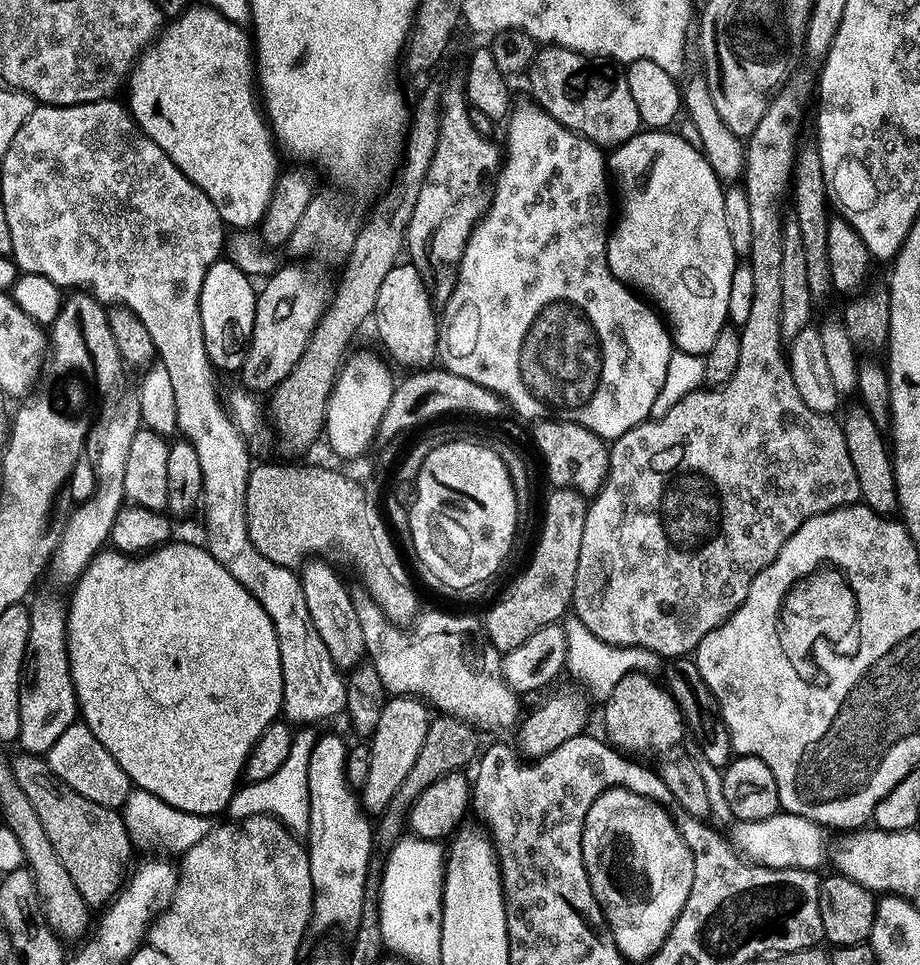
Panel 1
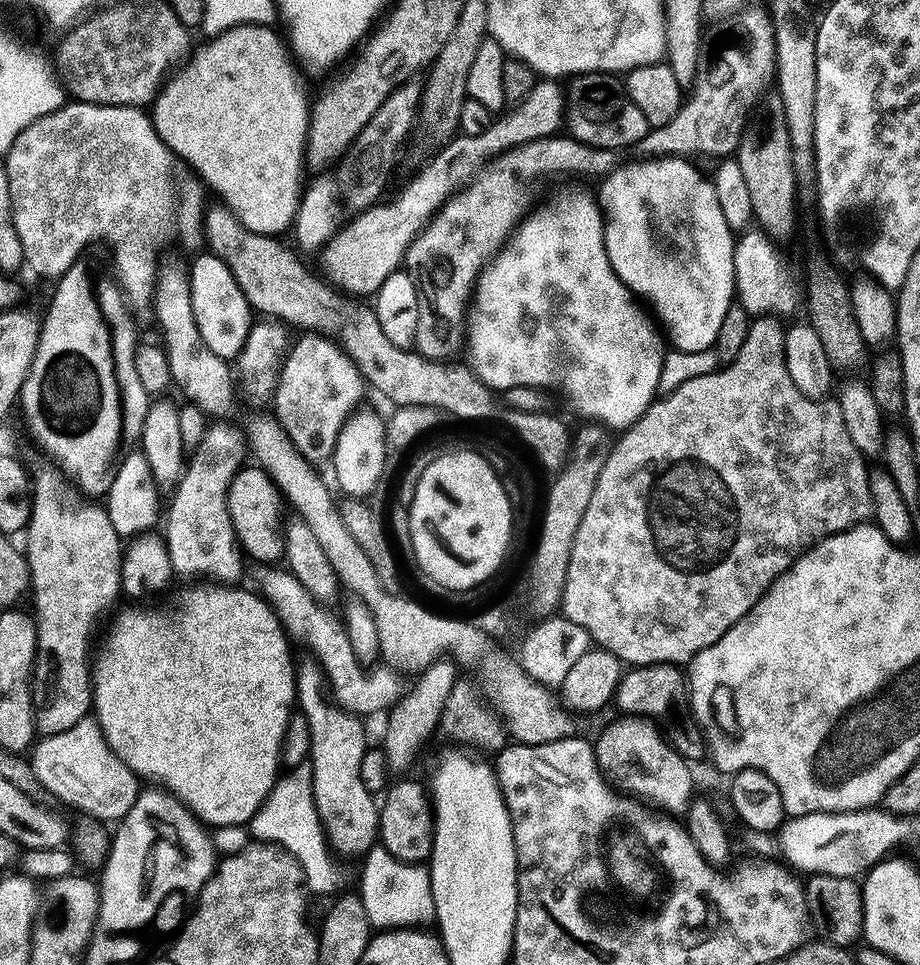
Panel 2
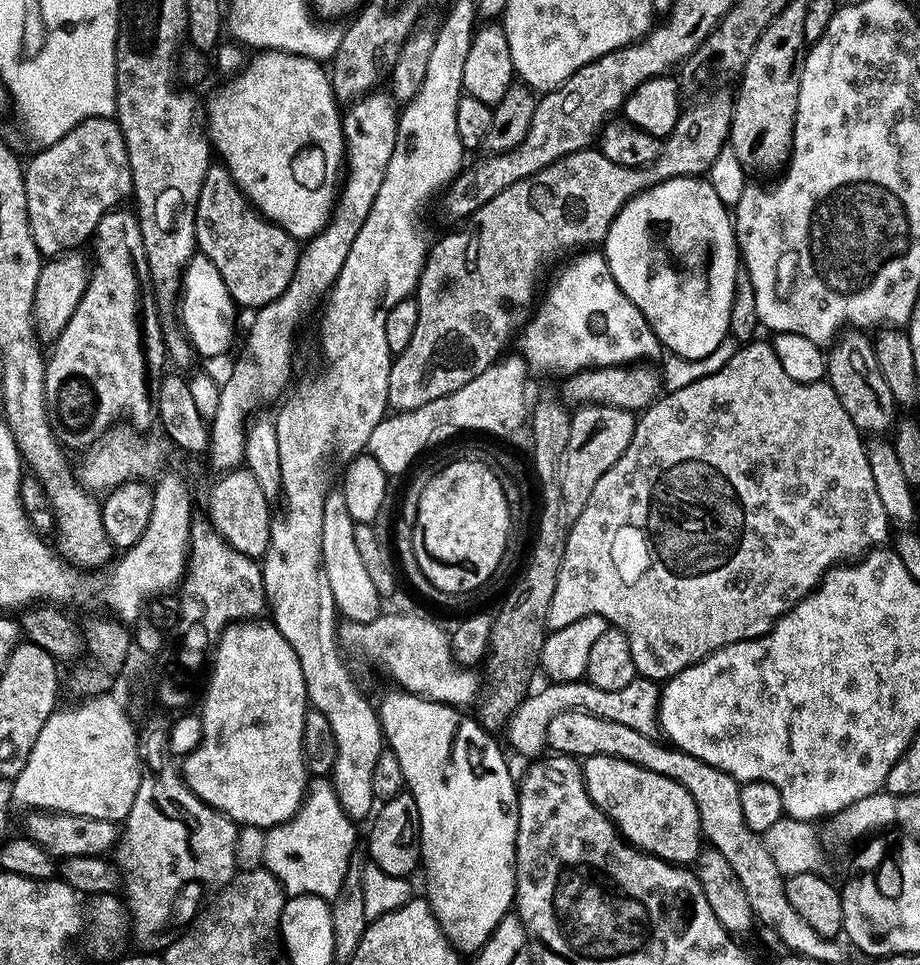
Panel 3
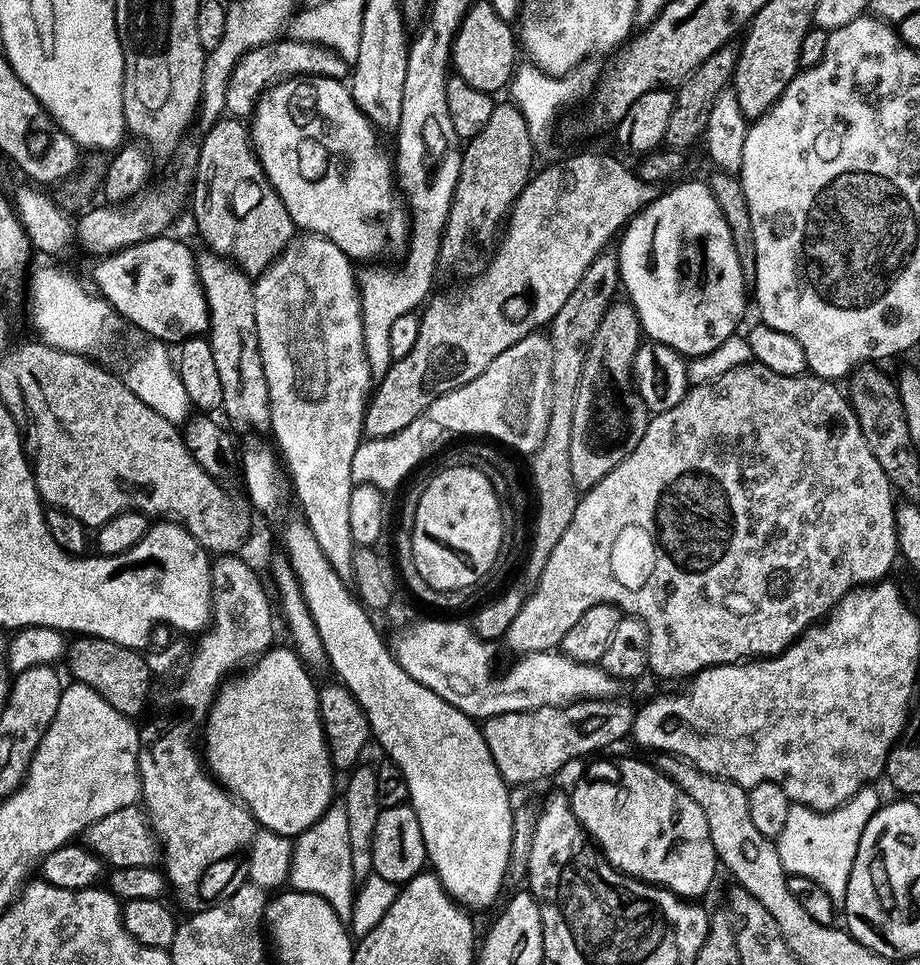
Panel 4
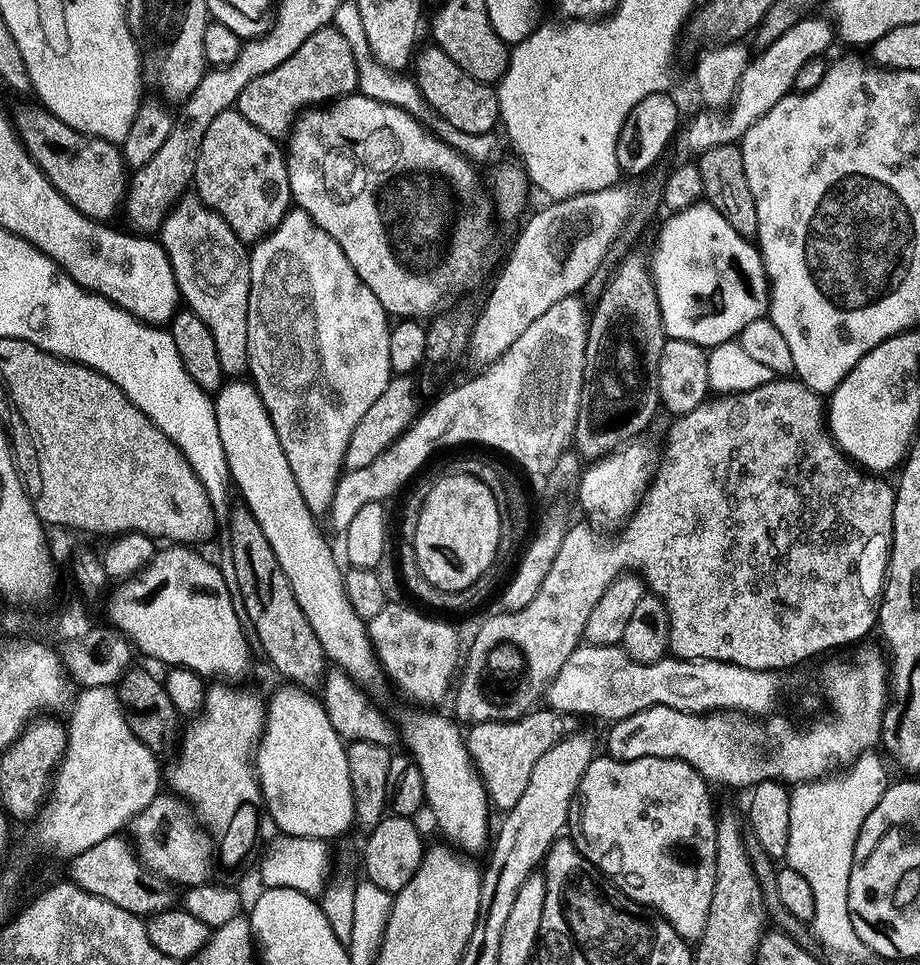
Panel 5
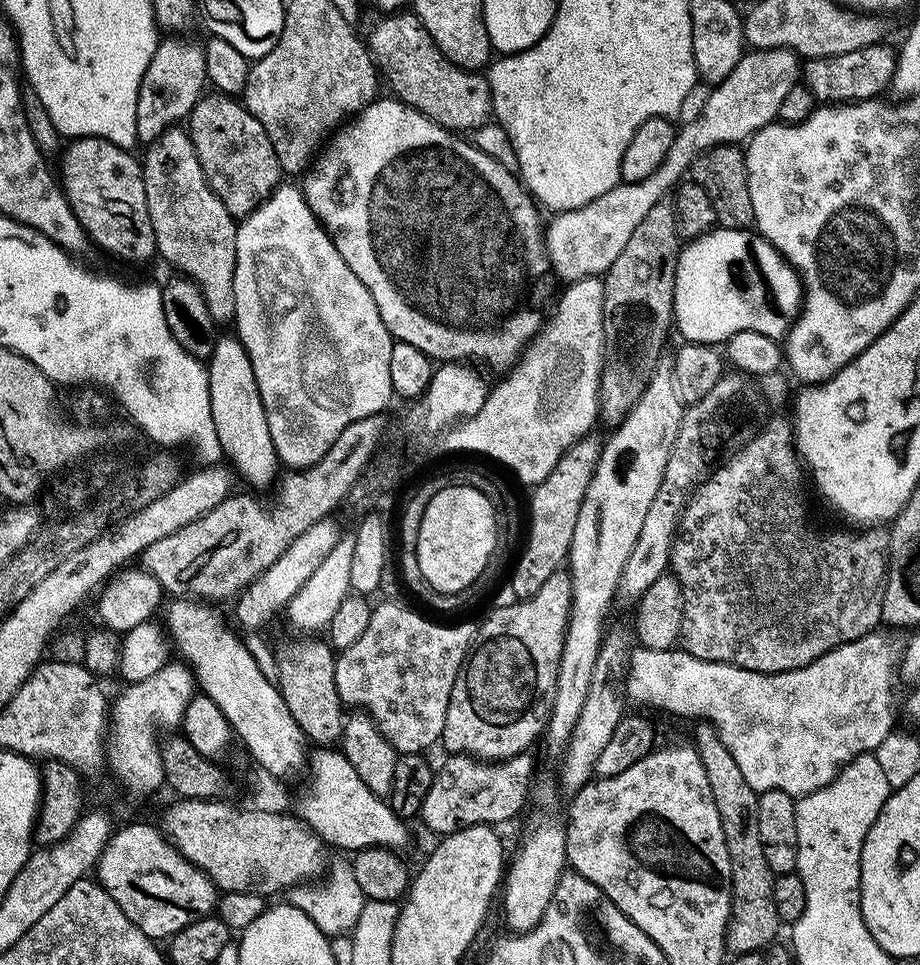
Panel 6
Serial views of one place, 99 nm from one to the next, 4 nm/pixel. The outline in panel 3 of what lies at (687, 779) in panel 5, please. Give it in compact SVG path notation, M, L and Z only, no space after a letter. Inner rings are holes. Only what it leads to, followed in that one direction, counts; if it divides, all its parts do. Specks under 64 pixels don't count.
M617 756L587 757L582 764L582 775L590 798L608 815L625 841L669 863L692 866L699 861L700 815L686 786Z

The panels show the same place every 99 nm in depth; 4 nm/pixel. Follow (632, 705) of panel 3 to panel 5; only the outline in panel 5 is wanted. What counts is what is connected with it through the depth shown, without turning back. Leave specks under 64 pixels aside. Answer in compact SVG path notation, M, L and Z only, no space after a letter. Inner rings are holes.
M533 710L517 720L487 720L467 729L468 753L472 755L472 763L488 791L488 799L493 809L512 808L514 802L522 798L526 782L530 782L530 770L534 770L534 762L538 762L538 758L542 758L542 754L546 754L552 744L557 744L569 735L567 715L551 710L540 711Z

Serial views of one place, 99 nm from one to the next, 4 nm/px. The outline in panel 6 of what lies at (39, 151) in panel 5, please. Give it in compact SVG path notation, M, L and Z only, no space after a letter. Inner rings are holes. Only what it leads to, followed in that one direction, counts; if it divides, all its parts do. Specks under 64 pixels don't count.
M77 136L67 141L66 147L63 149L62 155L59 157L60 172L58 168L58 176L62 181L64 197L68 199L68 205L72 207L73 214L78 218L78 222L84 227L84 232L88 235L89 241L93 245L96 244L104 252L109 252L112 256L117 256L120 260L129 260L132 264L140 264L143 260L148 260L151 256L157 255L156 239L154 238L154 226L150 226L150 210L146 206L146 186L144 185L144 169L141 161L132 157L133 153L127 148L120 148L114 142L110 142L101 136Z

